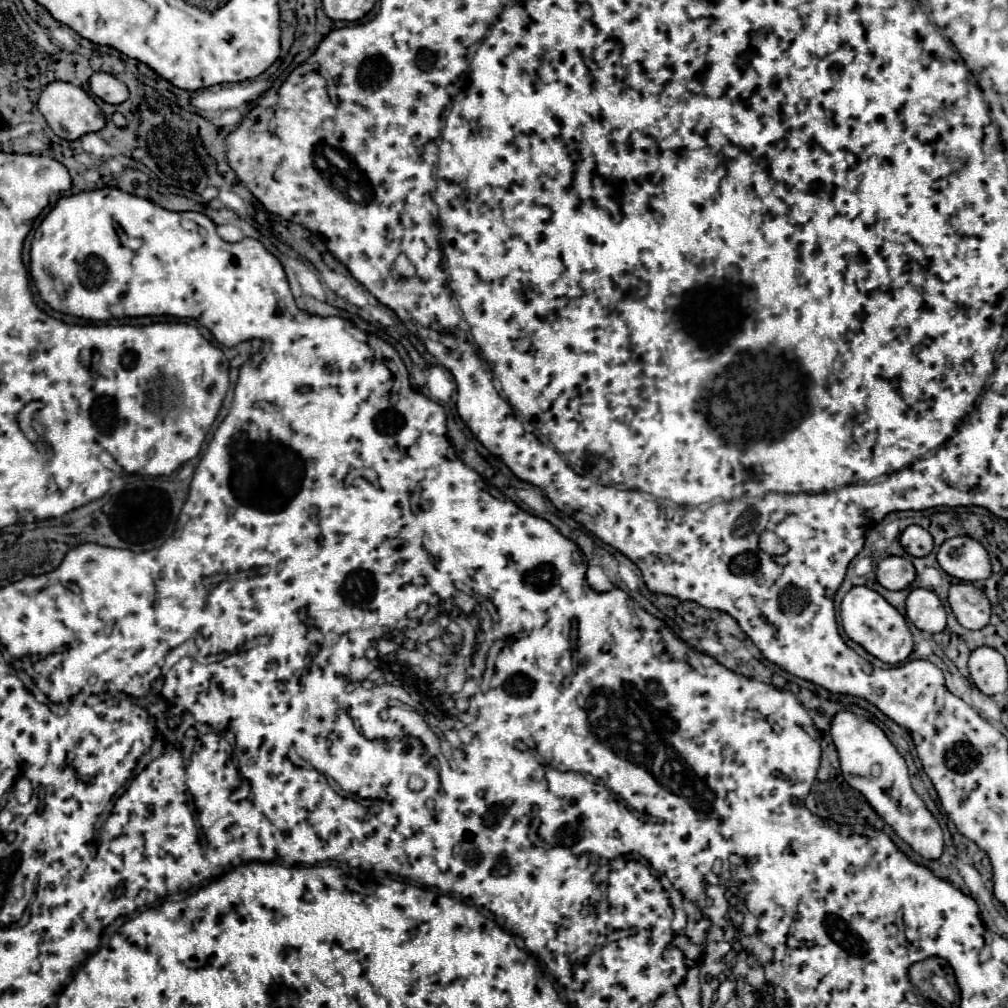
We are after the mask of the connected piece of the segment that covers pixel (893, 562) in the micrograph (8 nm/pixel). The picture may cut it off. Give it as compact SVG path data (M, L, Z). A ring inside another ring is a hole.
M887 557L877 565L877 581L891 591L907 589L915 581L915 567L905 557Z

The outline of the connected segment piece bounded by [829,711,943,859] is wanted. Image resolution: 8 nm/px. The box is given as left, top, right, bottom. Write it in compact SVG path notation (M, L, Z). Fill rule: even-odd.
M839 711L835 713L831 721L831 737L837 747L837 753L841 757L841 773L857 791L863 793L863 797L871 803L871 807L897 831L901 839L905 839L921 857L925 859L939 859L943 853L943 833L937 823L937 819L931 815L931 811L925 807L925 803L915 795L909 783L909 771L905 759L899 755L899 751L893 747L893 743L887 739L887 735L871 721L855 719L857 715L851 711ZM873 767L879 767L879 775L873 773Z

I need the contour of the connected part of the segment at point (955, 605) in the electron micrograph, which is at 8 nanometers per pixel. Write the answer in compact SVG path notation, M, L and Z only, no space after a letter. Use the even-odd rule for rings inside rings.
M955 583L949 589L953 615L965 629L983 629L991 617L991 603L973 583Z

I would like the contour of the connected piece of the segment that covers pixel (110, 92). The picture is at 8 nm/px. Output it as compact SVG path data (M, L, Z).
M95 73L91 77L91 91L97 97L101 97L105 103L113 103L113 105L123 103L129 97L125 83L121 83L119 79L115 79L109 73Z

